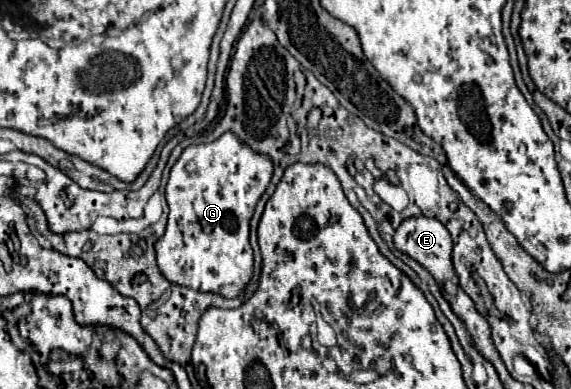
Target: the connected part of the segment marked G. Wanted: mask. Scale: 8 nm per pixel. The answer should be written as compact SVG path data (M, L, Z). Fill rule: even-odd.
M223 133L217 141L187 147L171 167L171 177L165 187L169 205L169 221L165 235L155 243L159 271L177 285L195 291L217 293L225 299L237 299L247 289L253 277L253 249L249 245L249 221L259 197L271 181L273 165L265 155L255 155L233 133Z

